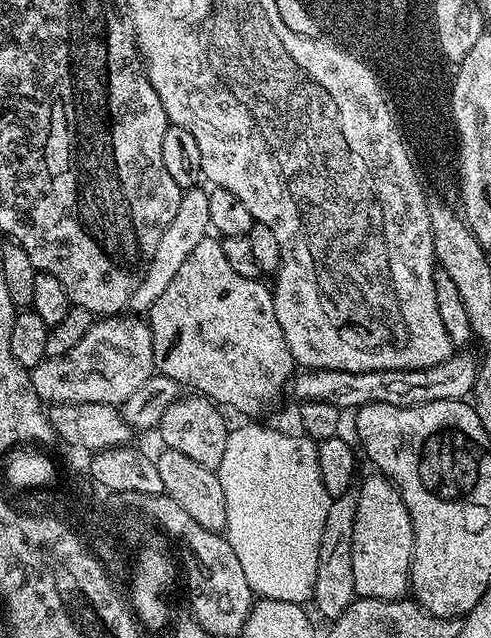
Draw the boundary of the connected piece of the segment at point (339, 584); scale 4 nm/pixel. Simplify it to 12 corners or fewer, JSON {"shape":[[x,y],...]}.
{"shape":[[356,495],[332,499],[313,604],[332,620],[355,598]]}

